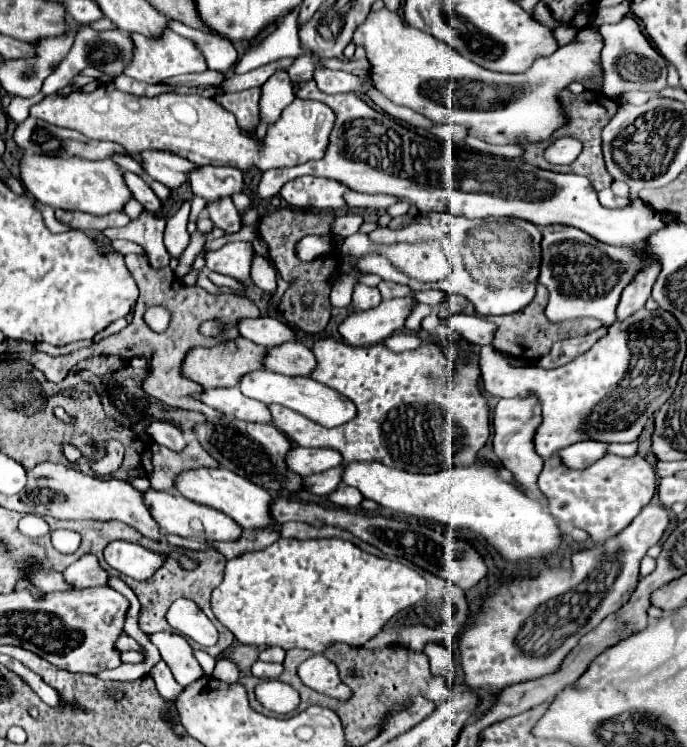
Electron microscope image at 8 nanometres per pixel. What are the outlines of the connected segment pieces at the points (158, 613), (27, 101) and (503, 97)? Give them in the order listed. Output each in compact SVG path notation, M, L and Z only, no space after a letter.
M181 550L183 554L187 554L189 558L197 560L197 568L195 570L185 570L175 558L169 558L149 580L145 582L137 582L137 580L131 580L131 578L125 578L123 580L133 588L137 590L137 598L141 600L141 610L139 614L139 626L147 634L153 634L165 630L173 630L169 626L166 620L166 614L169 610L169 606L177 600L177 598L189 598L189 600L195 600L201 610L207 610L207 616L211 618L211 622L217 626L219 632L219 641L215 646L207 648L207 652L211 652L211 656L217 657L226 649L228 649L233 643L233 636L227 628L223 628L223 624L213 616L211 612L211 592L221 584L223 580L223 570L225 570L225 556L215 550L209 550L209 552L191 552L191 550Z
M13 96L11 98L11 104L7 108L7 116L15 122L23 122L27 116L29 116L29 108L31 104L35 102L35 96L33 98L19 98L19 96Z
M383 8L379 12L369 12L367 20L355 30L353 36L355 44L361 44L367 50L367 60L373 70L373 84L375 88L393 104L407 106L423 116L427 116L433 122L443 124L459 124L471 130L473 136L489 142L489 144L515 144L515 142L543 142L553 136L555 130L567 124L563 106L559 102L559 92L565 90L573 82L587 82L587 80L603 80L601 72L601 50L603 50L603 36L599 34L597 26L581 28L575 38L561 46L555 54L547 58L539 58L527 72L523 74L503 74L503 72L491 72L467 58L463 58L459 52L443 44L441 40L435 40L427 32L421 32L417 28L411 28L409 24L403 24L401 16Z

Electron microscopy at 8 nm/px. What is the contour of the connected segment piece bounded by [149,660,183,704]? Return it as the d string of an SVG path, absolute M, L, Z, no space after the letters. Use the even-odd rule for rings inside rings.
M161 660L161 662L157 662L157 664L151 668L149 676L155 680L161 698L163 698L165 702L175 704L177 698L179 698L179 692L183 692L183 688L179 688L179 684L175 682L175 678L173 678L173 674L171 674L171 668L167 668L167 664Z

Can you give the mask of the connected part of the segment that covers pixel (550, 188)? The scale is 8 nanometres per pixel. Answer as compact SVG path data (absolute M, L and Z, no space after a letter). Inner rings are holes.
M315 80L303 82L303 84L293 84L295 88L295 96L303 98L303 100L319 100L325 102L329 108L335 110L337 120L335 120L335 128L331 132L331 144L327 148L325 158L321 160L313 160L307 164L299 164L293 168L283 168L283 170L267 170L263 172L263 178L259 182L259 190L253 194L253 207L245 216L241 216L243 224L251 224L259 219L258 202L259 199L273 198L279 194L279 190L283 188L283 184L287 184L289 180L295 180L303 174L311 174L311 176L323 176L323 178L333 178L343 182L345 186L349 186L351 190L357 192L365 192L365 194L391 194L397 198L407 198L411 204L415 204L419 208L419 212L449 212L455 216L467 216L467 218L523 218L529 220L537 226L547 226L547 224L567 224L573 228L579 228L583 232L587 232L589 236L597 238L603 244L611 244L611 246L621 246L621 248L633 248L637 254L647 254L641 252L647 246L647 238L651 236L651 232L657 232L659 228L663 228L665 220L661 218L659 212L655 212L649 204L645 204L643 200L633 200L629 206L625 208L605 208L599 204L597 200L597 192L591 188L591 182L579 174L555 174L555 172L547 172L541 170L533 164L527 164L523 158L517 160L507 160L495 154L481 154L481 152L471 152L471 150L463 150L461 146L449 148L445 140L429 136L429 134L421 134L413 128L403 126L401 122L389 118L383 112L377 112L375 108L371 108L367 102L363 102L355 92L349 94L325 94L317 88Z

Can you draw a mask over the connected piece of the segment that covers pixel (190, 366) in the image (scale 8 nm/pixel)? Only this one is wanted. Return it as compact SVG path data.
M237 338L229 344L219 344L215 348L195 348L187 354L183 362L183 376L191 378L203 388L231 388L239 384L241 376L261 370L265 356L267 356L267 348L245 338Z

